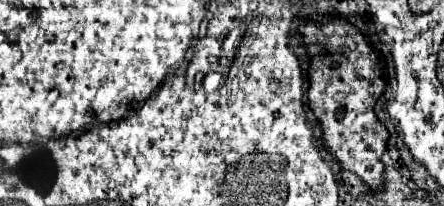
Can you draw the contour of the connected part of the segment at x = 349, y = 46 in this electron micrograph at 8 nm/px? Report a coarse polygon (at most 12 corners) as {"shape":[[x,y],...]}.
{"shape":[[339,19],[299,25],[309,107],[341,167],[381,187],[375,53]]}

